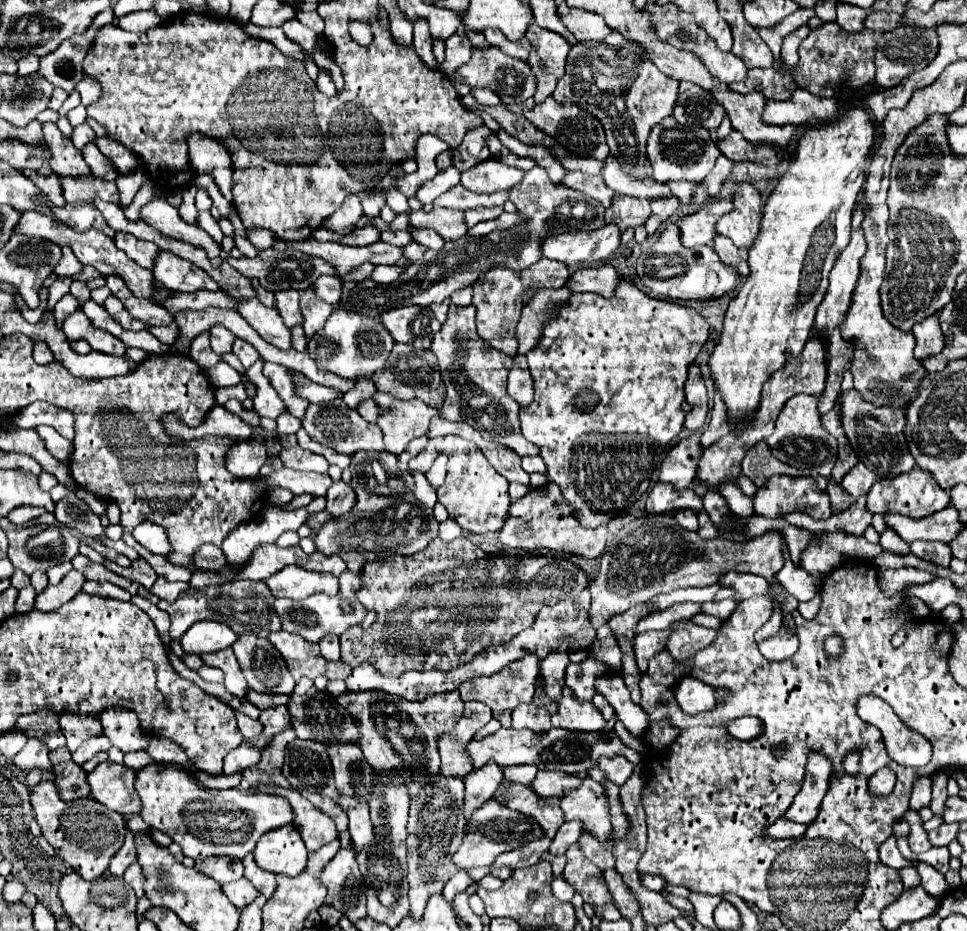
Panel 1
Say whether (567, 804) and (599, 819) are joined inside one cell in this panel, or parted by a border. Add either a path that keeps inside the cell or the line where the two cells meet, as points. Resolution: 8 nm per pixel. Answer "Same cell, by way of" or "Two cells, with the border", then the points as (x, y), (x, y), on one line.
Same cell, by way of (583, 810)

